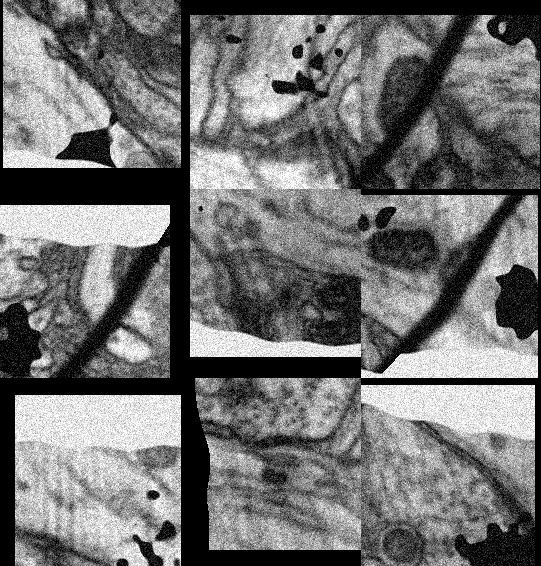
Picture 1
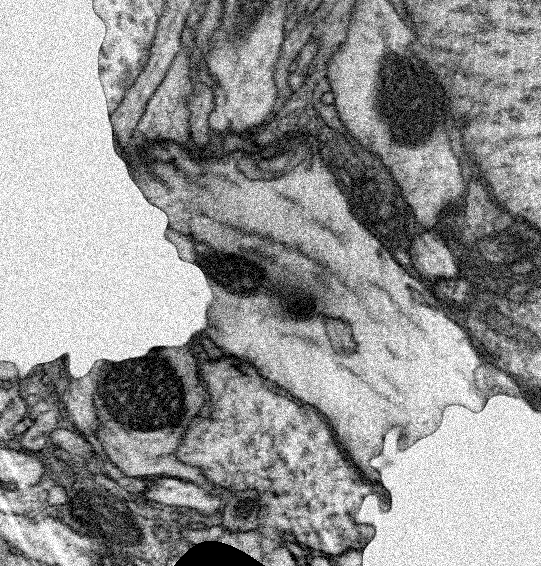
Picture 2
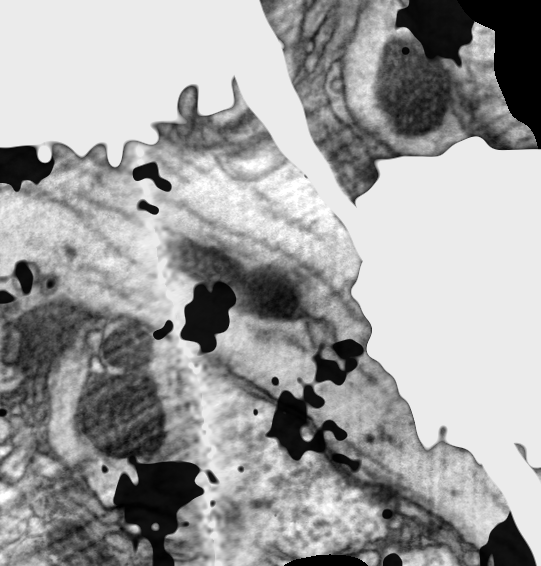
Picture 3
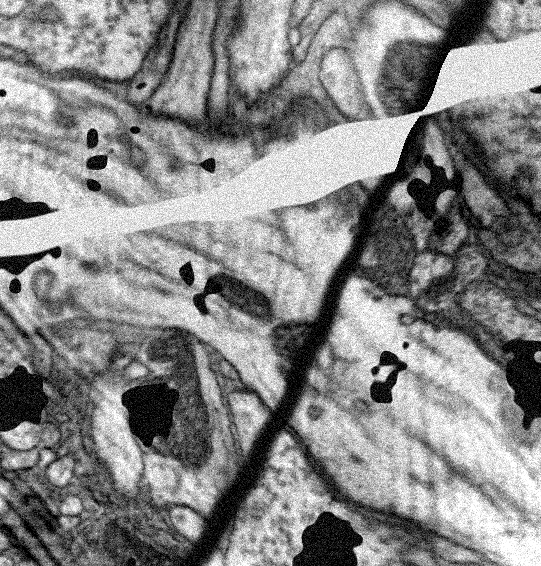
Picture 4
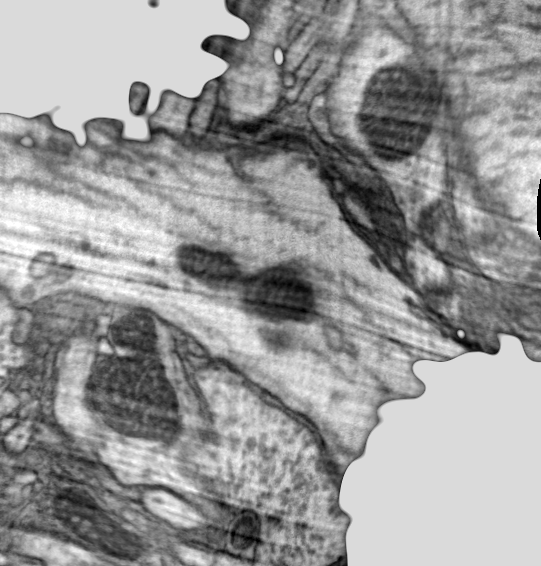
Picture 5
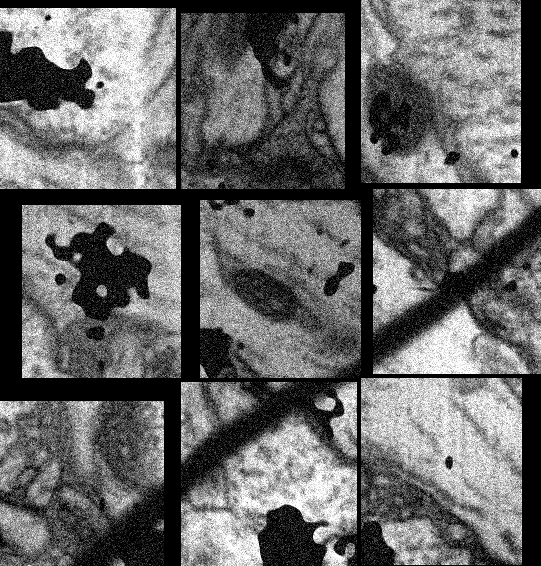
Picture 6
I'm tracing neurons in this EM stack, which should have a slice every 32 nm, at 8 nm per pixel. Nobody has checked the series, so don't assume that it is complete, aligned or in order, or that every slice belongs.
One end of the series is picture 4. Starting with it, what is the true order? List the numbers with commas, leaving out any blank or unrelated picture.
4, 1, 5, 3, 2, 6

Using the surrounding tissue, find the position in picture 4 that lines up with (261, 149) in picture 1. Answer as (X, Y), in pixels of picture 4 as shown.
(265, 133)

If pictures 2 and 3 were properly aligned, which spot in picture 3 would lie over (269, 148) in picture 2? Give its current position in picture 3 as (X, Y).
(247, 149)

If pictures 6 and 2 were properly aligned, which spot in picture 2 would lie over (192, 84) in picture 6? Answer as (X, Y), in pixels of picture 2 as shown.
(198, 78)

